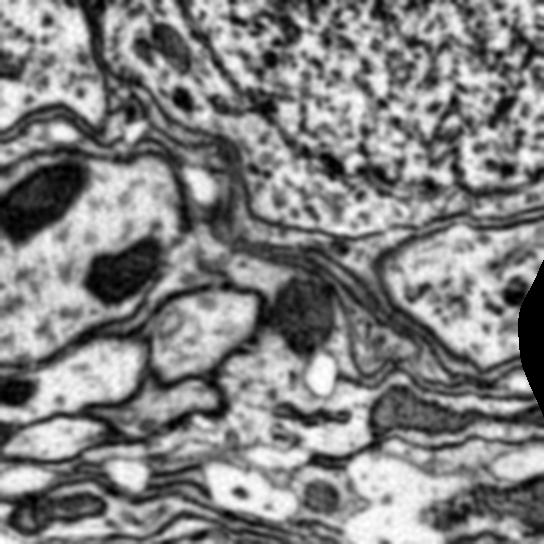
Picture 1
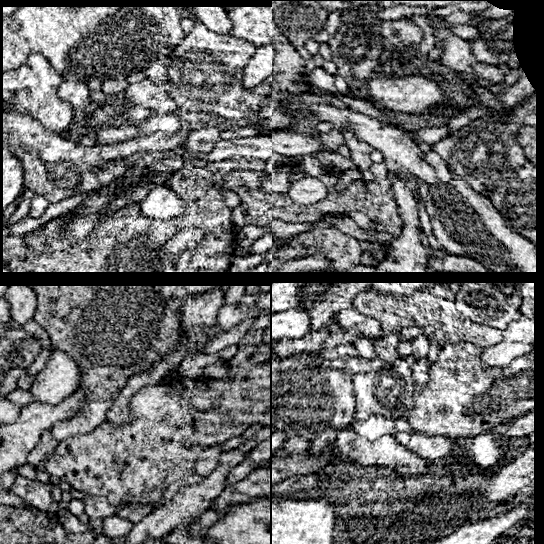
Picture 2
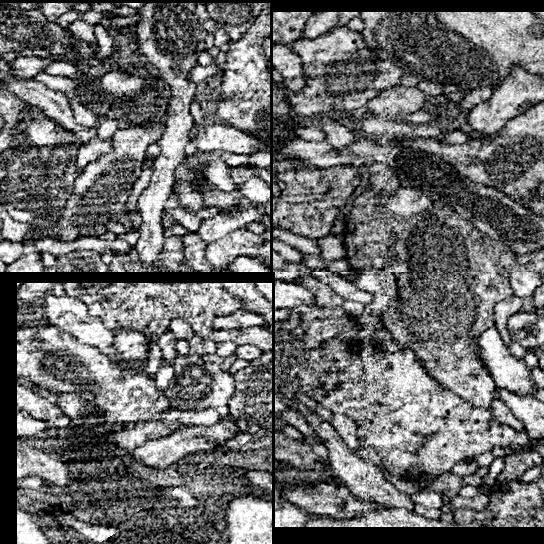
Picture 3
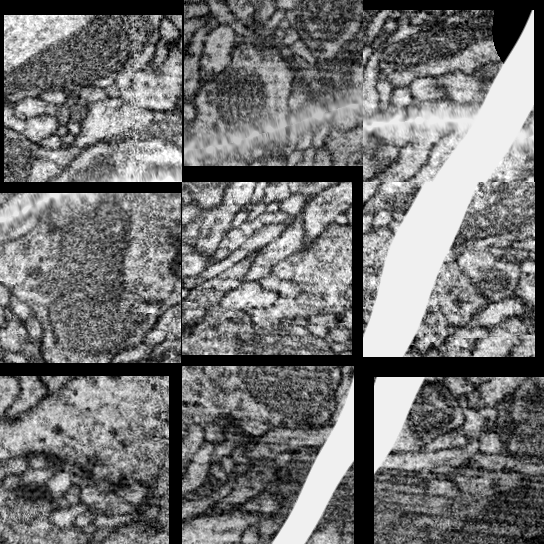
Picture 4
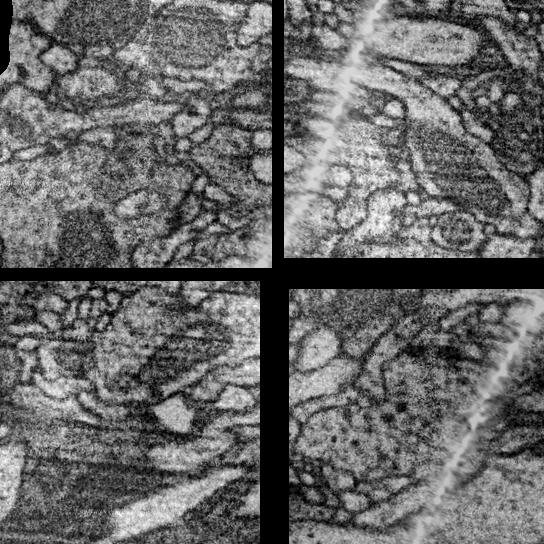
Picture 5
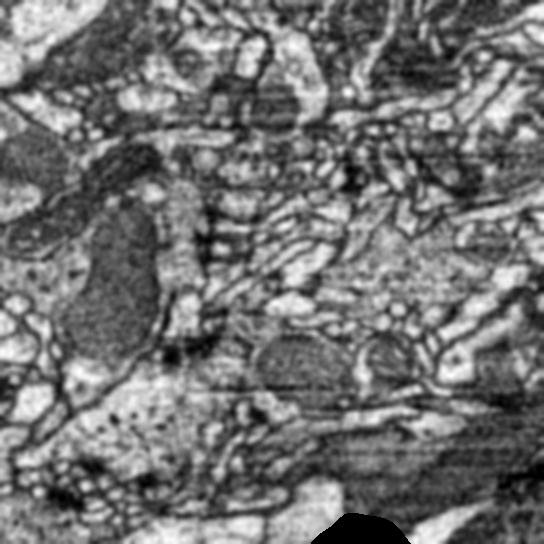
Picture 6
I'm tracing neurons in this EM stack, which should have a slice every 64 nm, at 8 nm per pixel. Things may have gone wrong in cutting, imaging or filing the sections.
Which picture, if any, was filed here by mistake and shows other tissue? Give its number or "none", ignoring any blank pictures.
1

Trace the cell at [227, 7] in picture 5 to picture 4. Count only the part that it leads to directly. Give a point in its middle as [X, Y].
[160, 88]

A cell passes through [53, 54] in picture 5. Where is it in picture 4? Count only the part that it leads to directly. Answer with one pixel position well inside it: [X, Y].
[27, 108]

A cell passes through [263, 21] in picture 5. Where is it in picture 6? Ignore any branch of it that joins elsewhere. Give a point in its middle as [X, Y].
[250, 64]

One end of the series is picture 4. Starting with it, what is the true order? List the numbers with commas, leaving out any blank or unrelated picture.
4, 6, 3, 2, 5

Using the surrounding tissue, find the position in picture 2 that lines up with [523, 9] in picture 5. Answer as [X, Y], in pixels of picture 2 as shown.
[499, 60]

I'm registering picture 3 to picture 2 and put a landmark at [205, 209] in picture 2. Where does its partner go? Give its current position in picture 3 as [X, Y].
[369, 211]

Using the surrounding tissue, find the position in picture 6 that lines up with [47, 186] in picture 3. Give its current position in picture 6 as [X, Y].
[501, 157]

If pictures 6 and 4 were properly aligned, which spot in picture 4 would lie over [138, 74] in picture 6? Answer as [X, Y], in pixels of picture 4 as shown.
[114, 86]

